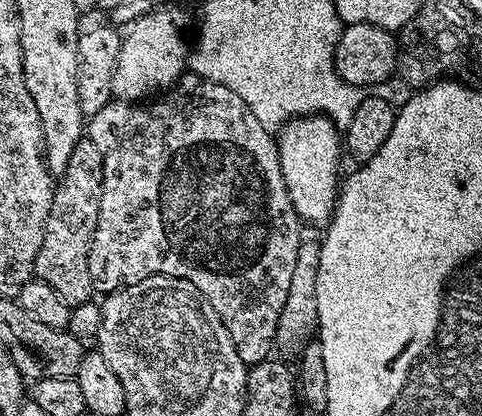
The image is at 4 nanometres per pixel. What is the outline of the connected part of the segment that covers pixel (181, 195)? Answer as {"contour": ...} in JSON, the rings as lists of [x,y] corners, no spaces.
{"contour":[[[183,76],[182,80],[169,92],[154,100],[158,99],[159,101],[154,101],[151,105],[111,99],[103,109],[96,111],[89,118],[88,140],[96,143],[96,147],[100,147],[100,155],[104,159],[100,215],[96,223],[94,238],[90,240],[90,250],[86,260],[93,292],[109,295],[149,277],[184,279],[192,283],[192,287],[196,287],[196,291],[200,291],[200,295],[208,299],[216,315],[220,315],[220,323],[224,323],[228,335],[232,335],[232,343],[236,343],[236,355],[240,355],[242,362],[248,367],[258,365],[275,352],[274,340],[277,324],[280,323],[280,311],[284,311],[284,303],[292,287],[292,270],[296,267],[296,255],[304,240],[303,222],[292,207],[292,199],[288,199],[288,191],[280,171],[278,142],[275,134],[267,129],[264,123],[260,123],[256,115],[252,115],[248,103],[244,103],[244,99],[236,95],[236,91],[228,91],[228,87],[220,87],[220,83],[212,83],[203,77]]]}

